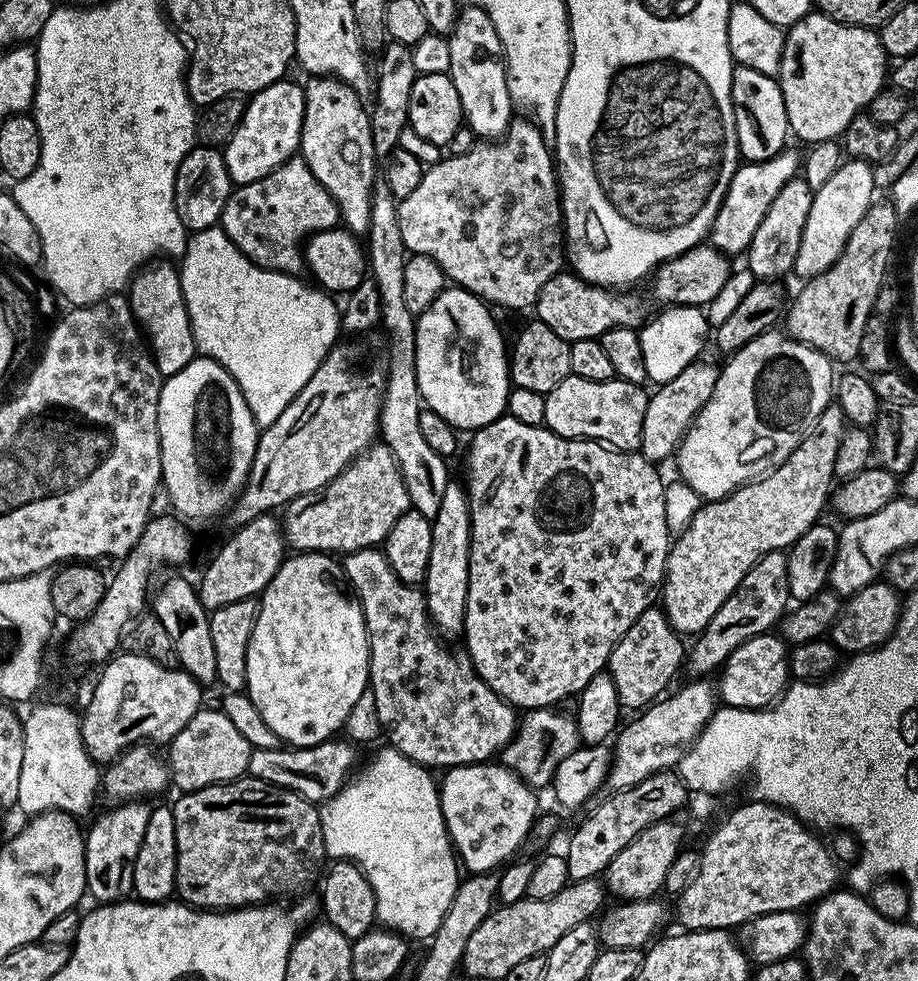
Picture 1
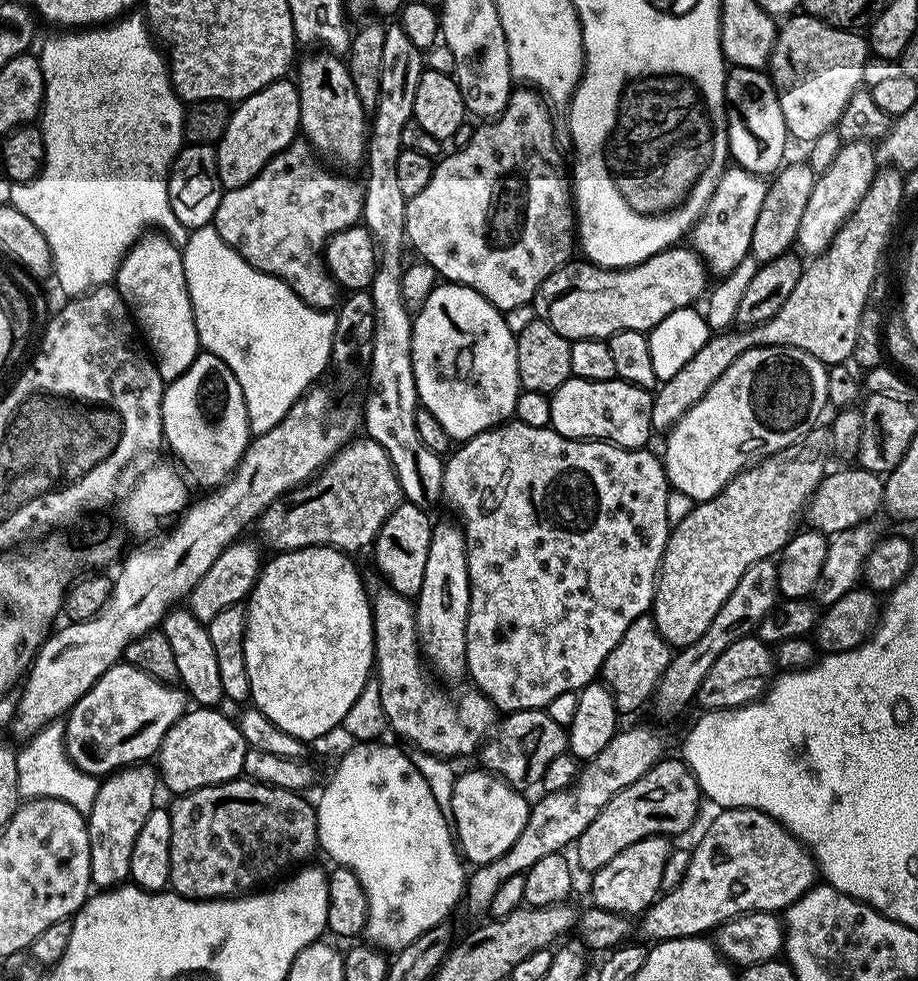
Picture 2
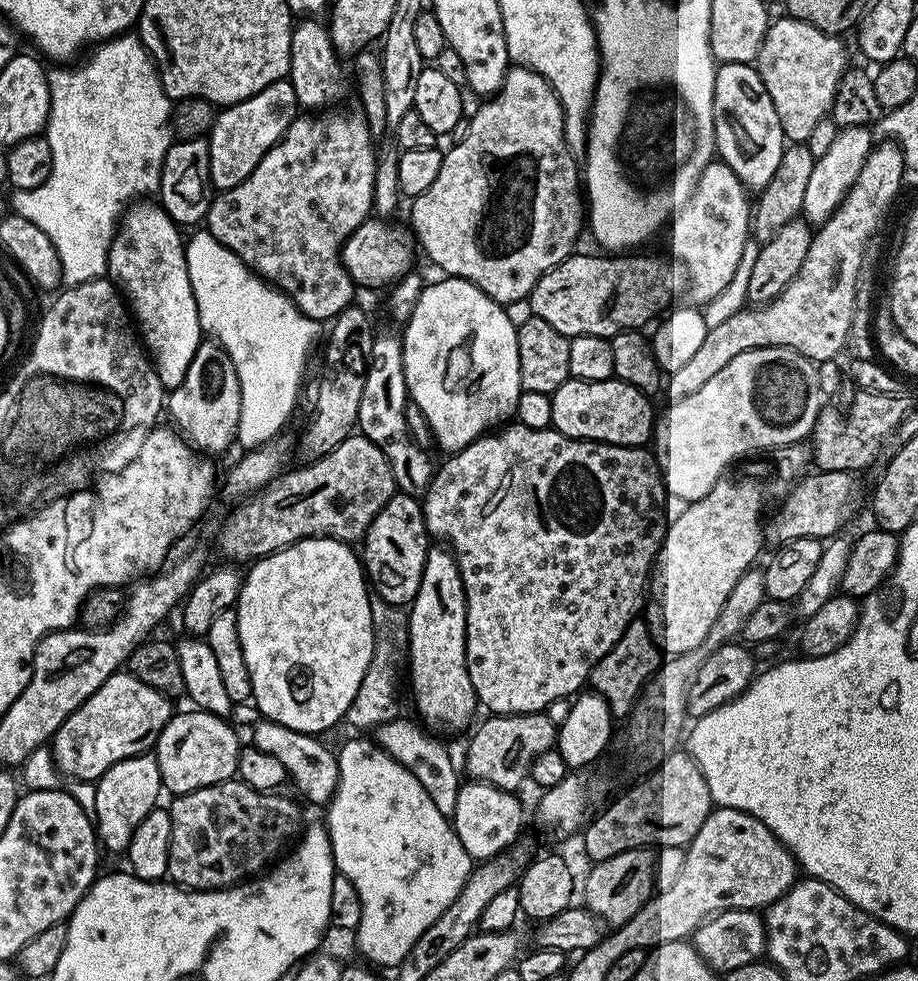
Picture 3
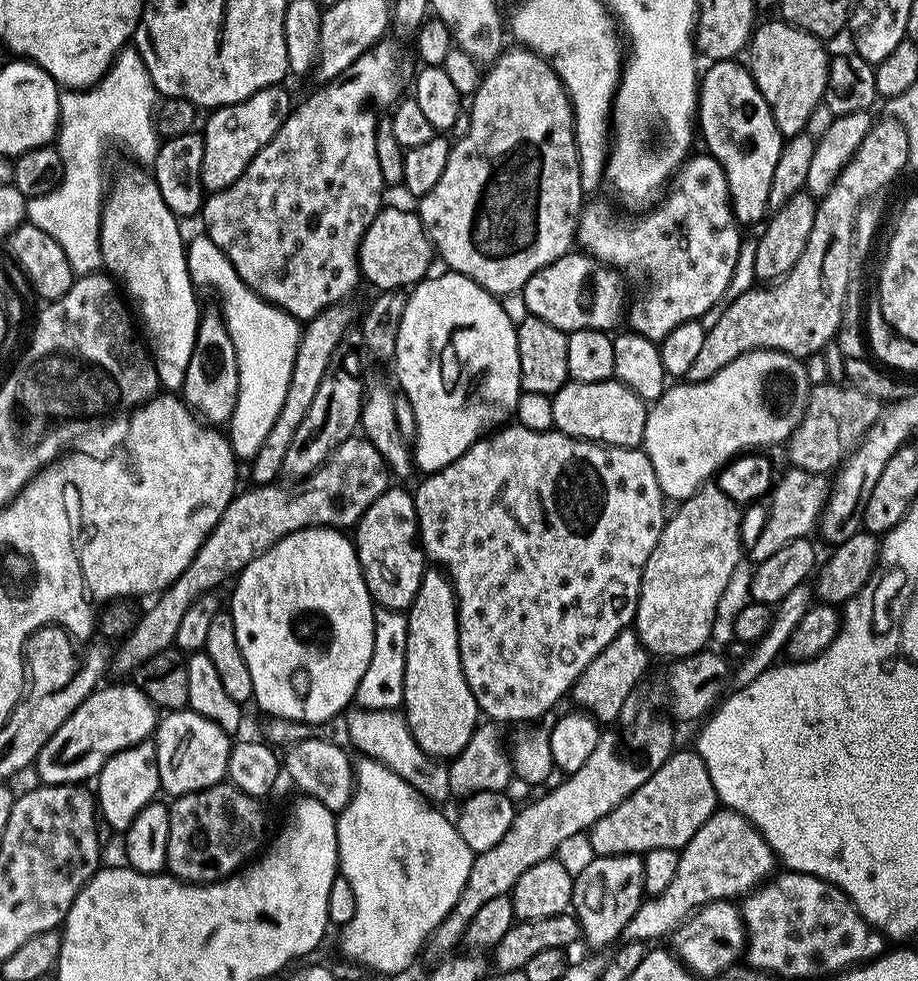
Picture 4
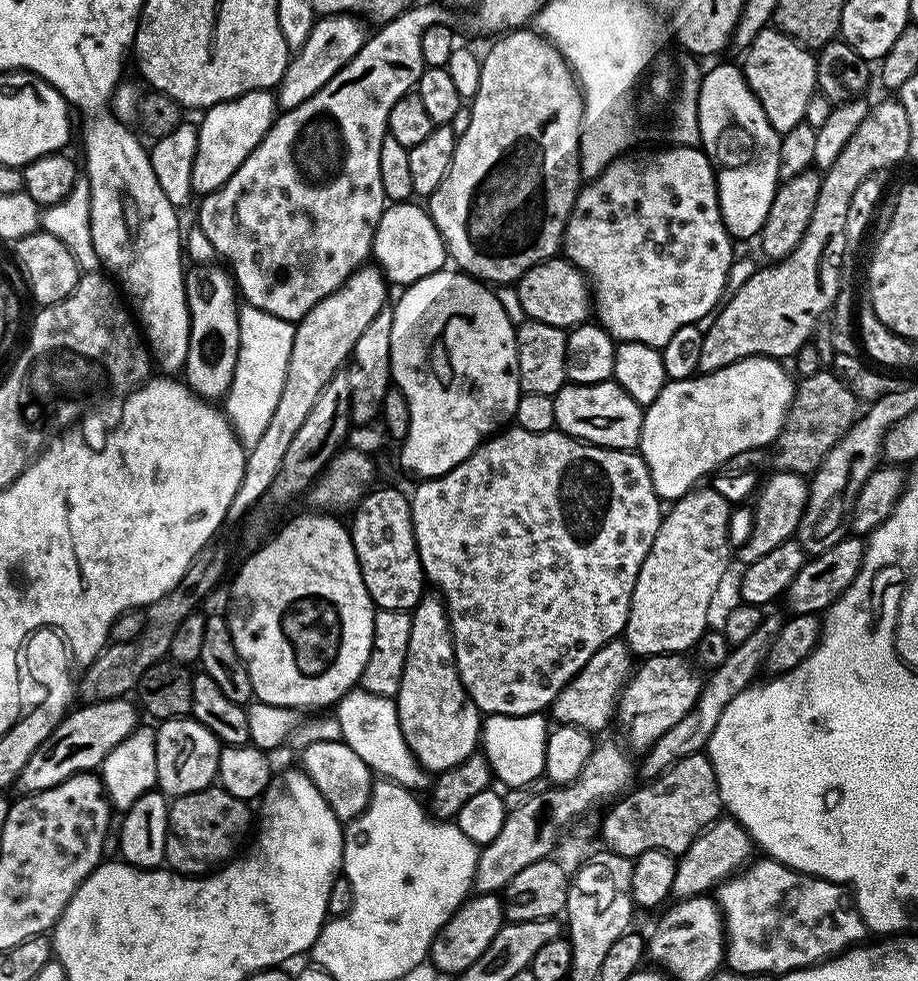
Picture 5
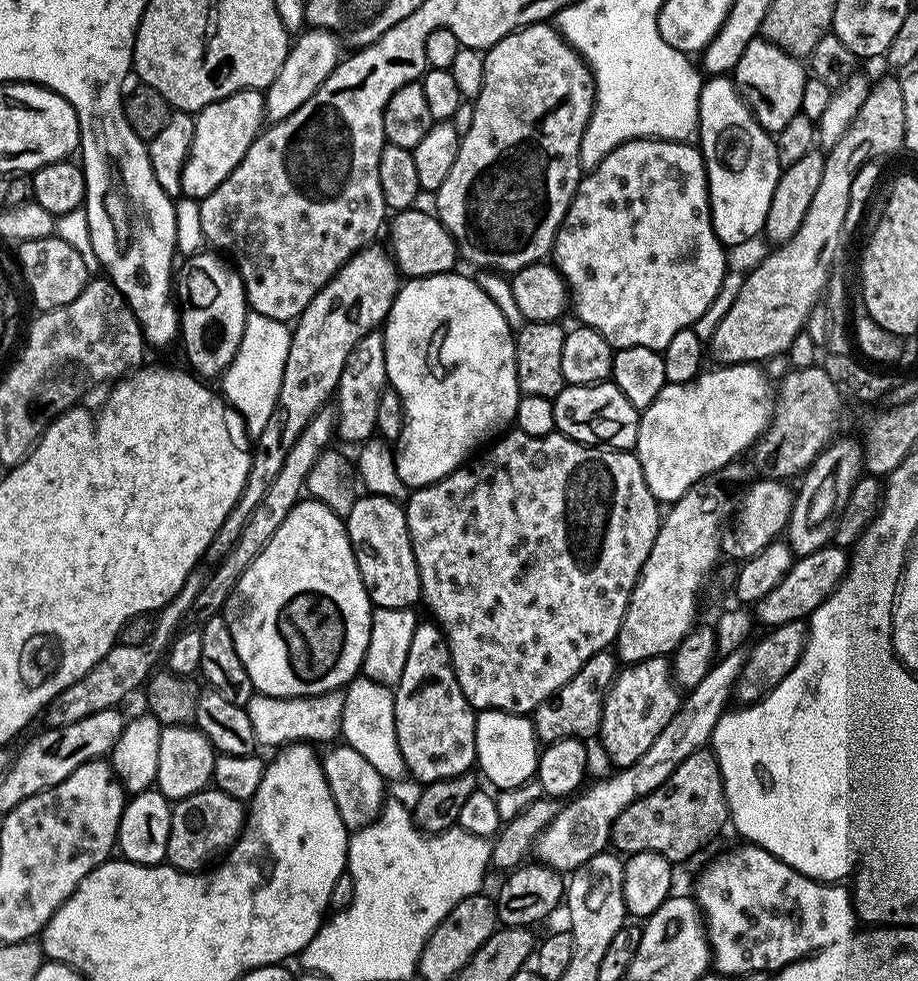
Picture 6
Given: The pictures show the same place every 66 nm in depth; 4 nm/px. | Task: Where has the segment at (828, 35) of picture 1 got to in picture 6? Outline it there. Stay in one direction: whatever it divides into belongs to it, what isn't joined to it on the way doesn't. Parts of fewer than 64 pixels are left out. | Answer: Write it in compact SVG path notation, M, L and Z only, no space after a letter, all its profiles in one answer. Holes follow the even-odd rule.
M763 38L754 39L750 46L746 46L746 54L738 58L734 73L736 88L747 102L754 118L766 131L773 134L780 132L782 126L788 125L790 118L801 115L802 90L808 78L805 65L797 57Z

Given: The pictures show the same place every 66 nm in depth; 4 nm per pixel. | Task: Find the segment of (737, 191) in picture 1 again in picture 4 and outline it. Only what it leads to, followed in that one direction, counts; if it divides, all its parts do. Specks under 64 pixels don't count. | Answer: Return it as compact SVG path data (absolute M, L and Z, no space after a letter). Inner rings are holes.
M711 154L696 155L689 155L680 165L662 199L651 210L645 211L641 220L619 220L610 205L596 200L581 207L580 218L576 222L575 243L592 259L615 268L625 277L645 276L652 280L652 289L641 300L631 301L626 312L626 324L631 331L657 342L663 342L678 326L699 321L706 310L717 307L724 300L726 286L730 286L734 262L738 262L742 228L732 212L728 179Z

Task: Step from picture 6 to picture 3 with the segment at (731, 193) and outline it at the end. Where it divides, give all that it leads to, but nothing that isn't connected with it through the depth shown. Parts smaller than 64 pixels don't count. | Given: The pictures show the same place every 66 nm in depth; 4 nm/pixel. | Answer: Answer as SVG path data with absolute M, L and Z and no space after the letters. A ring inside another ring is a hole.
M720 64L716 69L714 82L716 95L716 150L719 159L738 174L738 178L749 190L759 190L774 178L774 170L778 170L778 162L782 162L782 154L786 147L784 131L778 122L778 110L774 110L774 102L770 102L770 94L766 94L766 86L752 64Z

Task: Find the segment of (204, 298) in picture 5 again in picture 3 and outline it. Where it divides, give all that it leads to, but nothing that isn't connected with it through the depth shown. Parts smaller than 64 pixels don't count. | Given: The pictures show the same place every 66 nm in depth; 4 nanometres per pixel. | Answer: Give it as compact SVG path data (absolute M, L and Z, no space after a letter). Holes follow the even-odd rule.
M211 338L200 343L190 362L190 370L186 370L186 378L177 388L171 389L167 397L166 412L172 415L171 423L180 435L197 449L208 453L224 452L233 447L240 413L240 383L234 362L222 345Z

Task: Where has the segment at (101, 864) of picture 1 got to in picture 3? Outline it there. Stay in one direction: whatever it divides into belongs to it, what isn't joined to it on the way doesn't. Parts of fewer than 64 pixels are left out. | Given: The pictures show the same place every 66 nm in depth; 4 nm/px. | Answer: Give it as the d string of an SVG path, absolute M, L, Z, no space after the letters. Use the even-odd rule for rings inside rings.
M145 754L131 756L110 766L100 779L95 781L97 798L95 799L96 814L94 827L99 843L108 852L127 853L128 843L138 830L138 822L150 814L150 810L157 807L156 800L162 793L160 771L155 755Z

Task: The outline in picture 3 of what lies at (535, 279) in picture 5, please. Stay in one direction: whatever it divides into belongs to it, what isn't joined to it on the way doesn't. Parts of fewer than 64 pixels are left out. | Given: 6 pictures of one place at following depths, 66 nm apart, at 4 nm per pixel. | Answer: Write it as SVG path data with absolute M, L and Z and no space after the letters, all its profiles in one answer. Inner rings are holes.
M600 254L566 257L534 286L532 315L550 322L558 334L567 336L617 336L620 332L643 329L668 303L688 286L688 272L679 260L664 256Z

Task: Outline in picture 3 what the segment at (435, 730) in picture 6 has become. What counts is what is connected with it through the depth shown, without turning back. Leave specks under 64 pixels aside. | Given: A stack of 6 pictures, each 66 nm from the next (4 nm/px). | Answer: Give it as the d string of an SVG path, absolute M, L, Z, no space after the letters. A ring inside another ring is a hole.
M429 547L418 594L406 612L408 676L412 679L412 696L416 699L416 708L420 711L421 718L440 732L452 732L455 728L467 726L478 709L478 701L466 662L466 594L462 586L462 574L451 551L447 547L439 547Z

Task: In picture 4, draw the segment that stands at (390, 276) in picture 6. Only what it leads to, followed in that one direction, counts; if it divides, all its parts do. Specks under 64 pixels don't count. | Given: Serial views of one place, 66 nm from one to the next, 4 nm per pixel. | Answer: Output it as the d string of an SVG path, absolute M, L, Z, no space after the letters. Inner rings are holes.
M341 302L330 306L303 325L298 354L294 358L294 370L290 374L290 386L286 390L286 402L282 402L282 410L278 410L278 418L274 418L274 426L270 428L266 442L262 442L262 450L258 450L258 454L250 461L253 485L263 486L273 483L281 475L282 462L286 458L290 441L294 439L298 426L302 426L302 418L306 418L306 413L314 402L314 394L318 394L318 386L322 383L332 356L336 353L338 342L342 342L342 338L350 330L351 324L348 324L352 320L350 305L351 303Z

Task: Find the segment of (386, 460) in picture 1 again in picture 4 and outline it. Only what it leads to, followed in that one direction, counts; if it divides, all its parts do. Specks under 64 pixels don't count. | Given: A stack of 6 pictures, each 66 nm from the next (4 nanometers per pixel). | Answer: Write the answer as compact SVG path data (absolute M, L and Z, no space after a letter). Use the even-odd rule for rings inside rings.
M353 438L339 444L331 458L314 470L314 474L287 486L289 488L283 488L280 482L252 486L249 492L241 491L232 497L190 566L186 566L184 573L170 587L159 593L157 600L160 601L141 615L132 633L119 643L117 648L120 649L111 653L110 668L113 673L135 673L136 667L146 662L146 658L173 647L178 626L192 603L200 596L215 593L215 588L223 580L231 581L239 576L246 565L286 538L286 534L294 534L303 528L348 530L359 524L374 498L390 487L390 473L382 454L374 450L370 441Z

